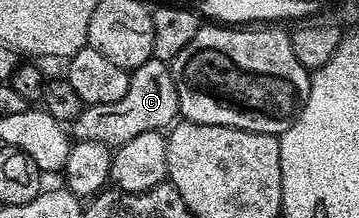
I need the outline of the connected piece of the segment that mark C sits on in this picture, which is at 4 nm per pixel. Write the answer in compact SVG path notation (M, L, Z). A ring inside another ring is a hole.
M151 57L130 71L128 93L124 93L120 101L83 106L80 117L76 117L72 124L72 135L77 141L97 141L105 147L117 149L140 133L169 128L179 115L178 90L169 66L163 60Z

